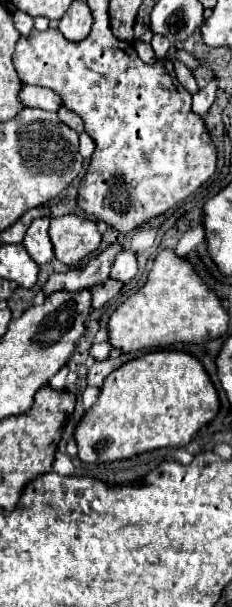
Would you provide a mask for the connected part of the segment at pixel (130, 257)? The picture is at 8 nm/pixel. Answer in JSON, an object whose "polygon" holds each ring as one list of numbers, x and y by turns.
{"polygon":[[123,250,111,268,111,278,119,278,121,282,129,282,137,274,137,254,135,250]]}

